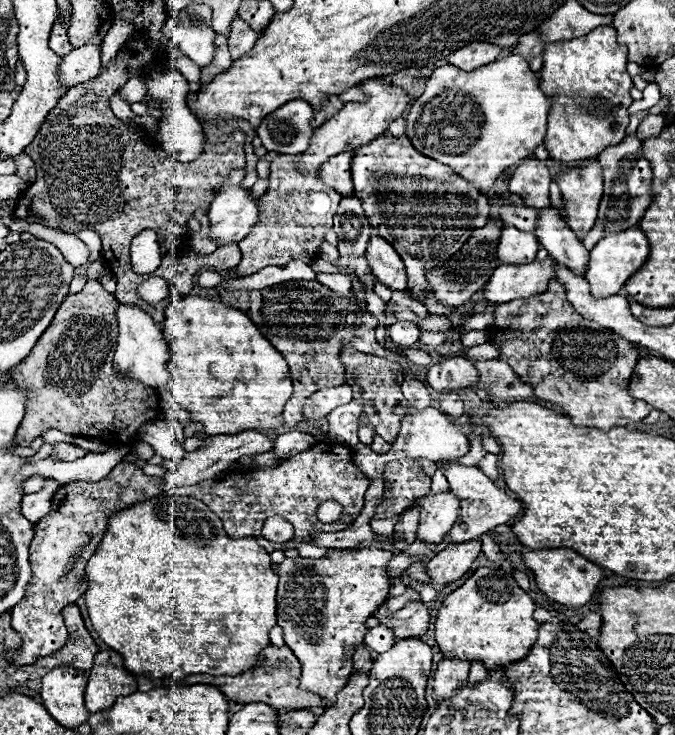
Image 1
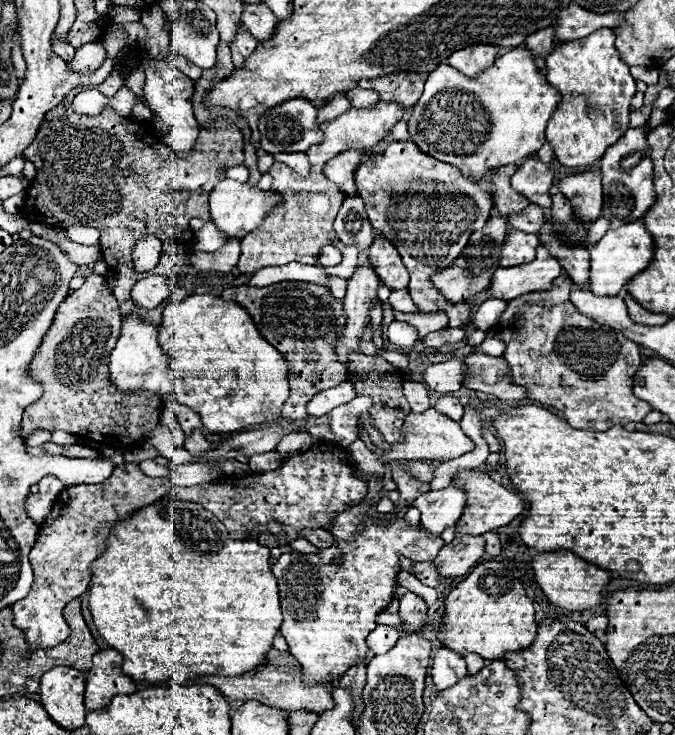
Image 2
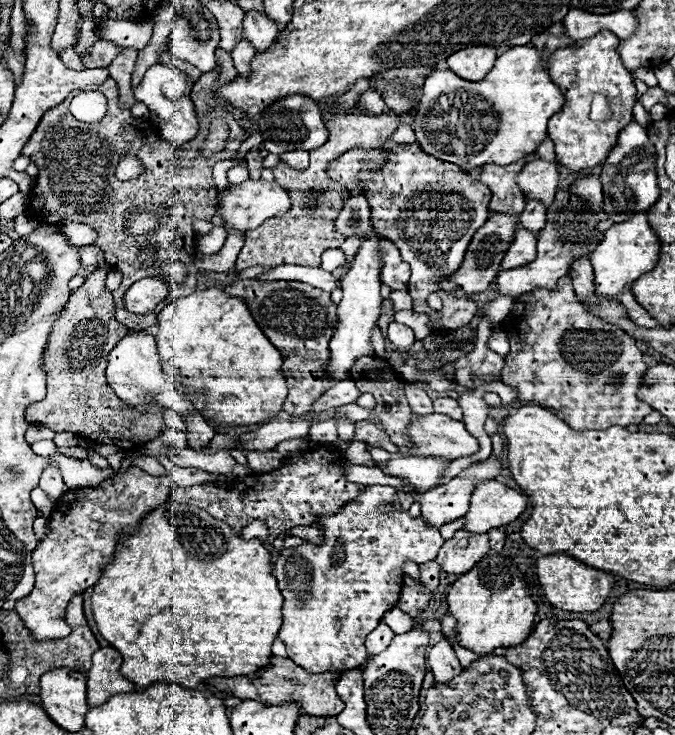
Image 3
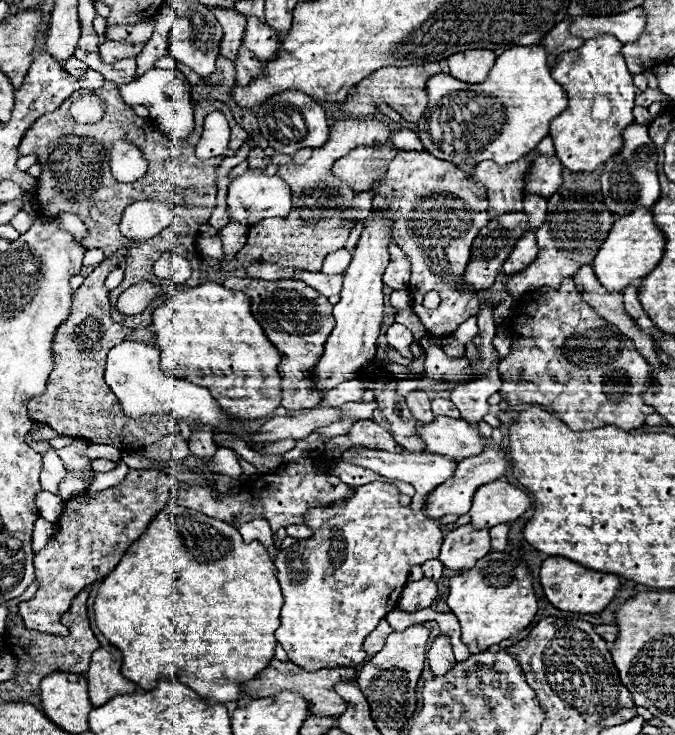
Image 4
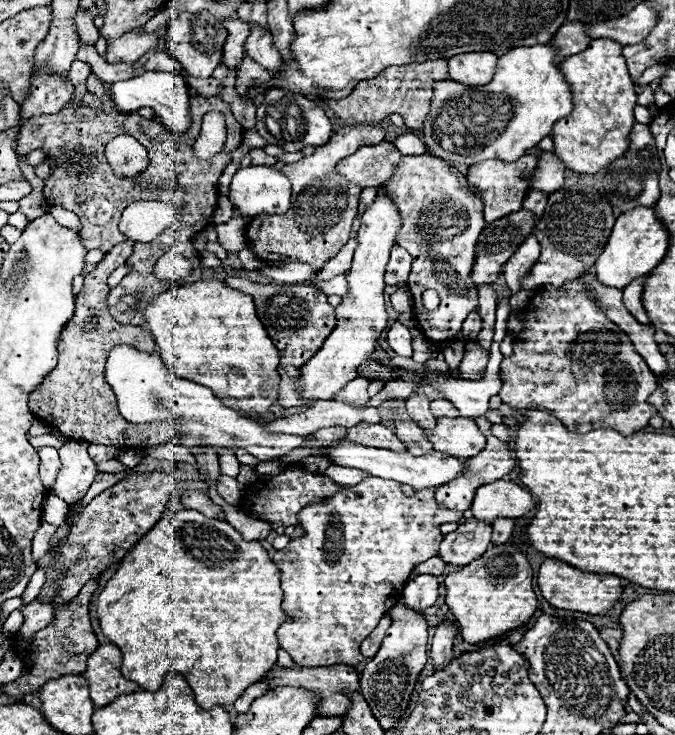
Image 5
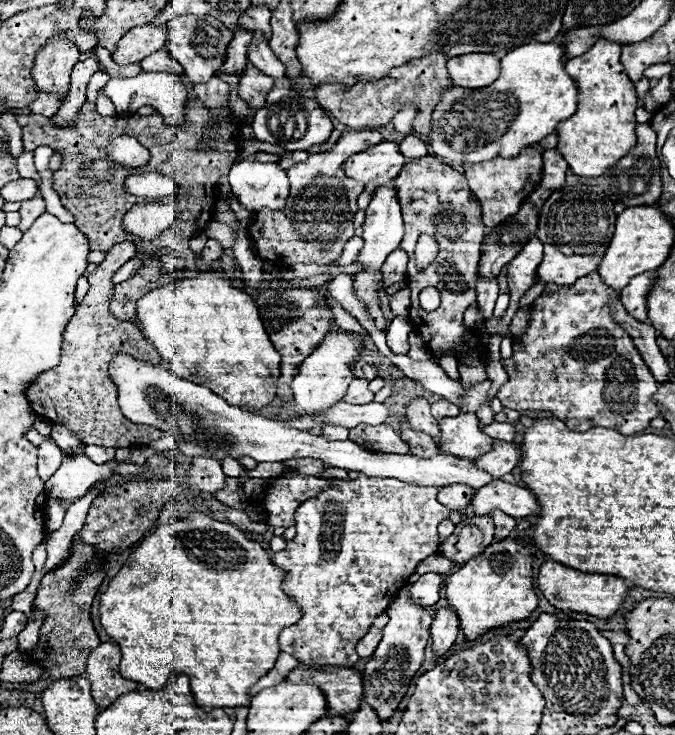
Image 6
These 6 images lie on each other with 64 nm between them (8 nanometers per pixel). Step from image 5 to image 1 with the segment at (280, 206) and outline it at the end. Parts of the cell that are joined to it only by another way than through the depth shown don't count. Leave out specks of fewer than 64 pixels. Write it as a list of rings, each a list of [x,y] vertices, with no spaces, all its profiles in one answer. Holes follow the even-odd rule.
[[[224,182],[214,194],[208,218],[212,224],[210,234],[220,246],[240,242],[258,222],[258,200],[250,196],[250,190]]]

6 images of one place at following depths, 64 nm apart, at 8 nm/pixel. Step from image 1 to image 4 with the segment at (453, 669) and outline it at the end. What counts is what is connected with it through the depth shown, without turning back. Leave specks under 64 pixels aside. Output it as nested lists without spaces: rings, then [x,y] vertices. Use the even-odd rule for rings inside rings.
[[[440,634],[438,638],[434,638],[430,652],[428,652],[428,662],[430,662],[430,668],[436,676],[442,676],[444,672],[448,672],[448,668],[452,668],[452,664],[456,660],[454,660],[450,636]]]

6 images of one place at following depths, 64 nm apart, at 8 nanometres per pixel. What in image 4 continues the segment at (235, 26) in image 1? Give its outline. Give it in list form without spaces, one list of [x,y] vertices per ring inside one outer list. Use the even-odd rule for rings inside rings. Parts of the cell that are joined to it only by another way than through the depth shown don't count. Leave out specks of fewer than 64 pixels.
[[[240,48],[238,58],[236,58],[236,82],[238,82],[238,86],[248,86],[248,82],[262,76],[262,72],[264,72],[262,62],[256,60],[256,56],[252,56],[252,52]]]

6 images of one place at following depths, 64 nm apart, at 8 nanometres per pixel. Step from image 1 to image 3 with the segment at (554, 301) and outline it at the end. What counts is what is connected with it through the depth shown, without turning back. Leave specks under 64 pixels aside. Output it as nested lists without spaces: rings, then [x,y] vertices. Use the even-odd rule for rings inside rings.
[[[562,276],[554,290],[532,290],[528,294],[518,296],[512,312],[504,320],[504,328],[510,340],[510,354],[504,358],[504,368],[500,376],[506,386],[518,390],[516,400],[536,402],[540,406],[548,406],[562,412],[564,422],[574,430],[604,430],[614,424],[626,428],[630,424],[640,424],[644,416],[652,412],[652,408],[636,396],[642,384],[642,376],[648,370],[648,364],[644,362],[636,340],[624,334],[614,324],[608,324],[590,314],[580,304],[572,288],[570,276]]]

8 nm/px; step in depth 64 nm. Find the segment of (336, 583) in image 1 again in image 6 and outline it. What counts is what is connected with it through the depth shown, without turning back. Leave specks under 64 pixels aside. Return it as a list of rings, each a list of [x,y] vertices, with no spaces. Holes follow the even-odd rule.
[[[358,474],[358,478],[354,480],[334,480],[334,490],[326,490],[324,494],[316,494],[312,496],[310,500],[302,502],[300,508],[296,510],[296,538],[292,542],[286,542],[286,548],[278,554],[274,554],[272,562],[286,570],[286,580],[284,580],[284,590],[288,594],[292,594],[294,602],[302,608],[304,616],[300,618],[300,622],[288,626],[282,630],[280,634],[280,646],[284,652],[296,656],[302,664],[306,666],[352,666],[360,656],[356,654],[356,644],[358,640],[368,632],[368,628],[372,626],[374,618],[380,616],[388,606],[390,602],[396,598],[396,592],[408,582],[408,578],[414,574],[414,568],[428,556],[436,554],[438,552],[438,524],[442,520],[446,520],[450,516],[450,510],[440,504],[436,500],[436,494],[438,494],[440,488],[436,486],[416,486],[416,484],[408,484],[408,482],[402,482],[402,480],[396,480],[396,478],[380,478],[380,476],[364,476],[364,474]]]

